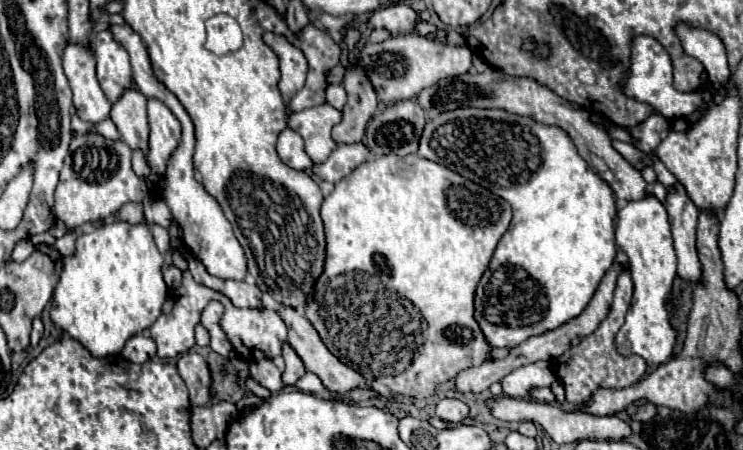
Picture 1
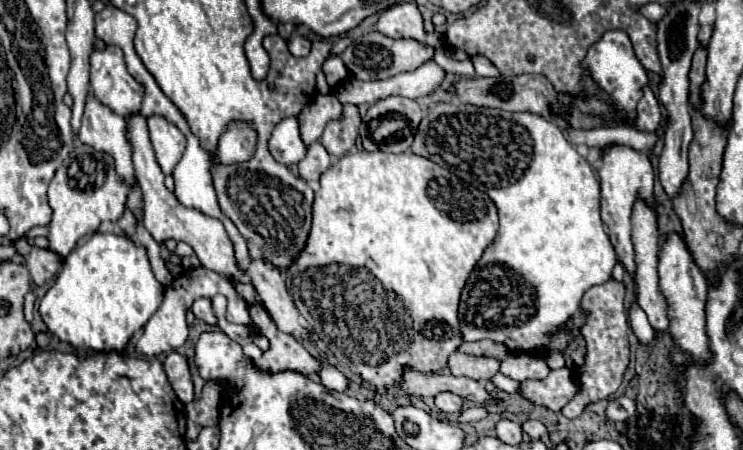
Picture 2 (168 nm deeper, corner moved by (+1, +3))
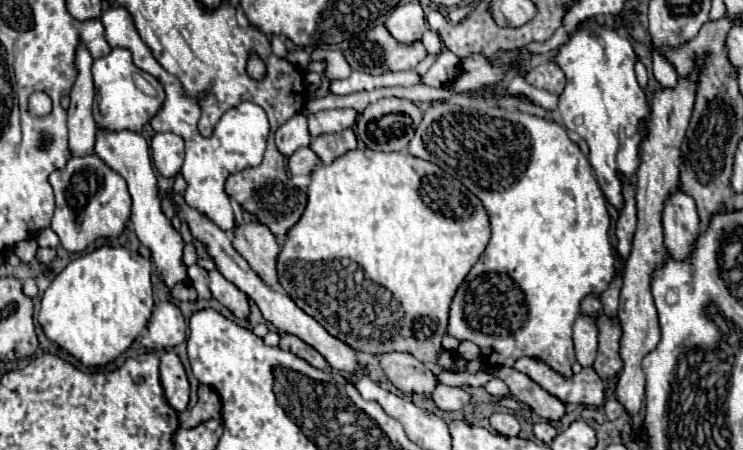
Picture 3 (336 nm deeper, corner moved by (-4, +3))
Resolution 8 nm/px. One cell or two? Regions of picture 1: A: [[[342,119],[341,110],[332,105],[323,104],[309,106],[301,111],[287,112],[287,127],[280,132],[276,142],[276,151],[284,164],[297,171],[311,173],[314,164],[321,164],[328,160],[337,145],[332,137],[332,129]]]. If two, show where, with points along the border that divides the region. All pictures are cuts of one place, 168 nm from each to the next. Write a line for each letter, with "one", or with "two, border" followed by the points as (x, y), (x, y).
A: two, border (287, 126), (301, 137), (304, 150), (314, 163)

